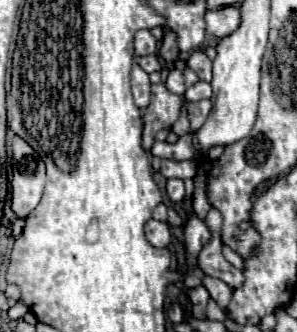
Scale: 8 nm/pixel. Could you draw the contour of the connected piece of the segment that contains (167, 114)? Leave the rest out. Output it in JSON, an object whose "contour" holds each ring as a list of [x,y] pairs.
{"contour":[[[164,83],[152,85],[152,101],[144,111],[144,131],[142,131],[142,147],[144,151],[152,149],[154,143],[154,135],[164,129],[170,127],[178,115],[180,115],[180,105],[182,105],[182,97],[174,95],[166,89]]]}

